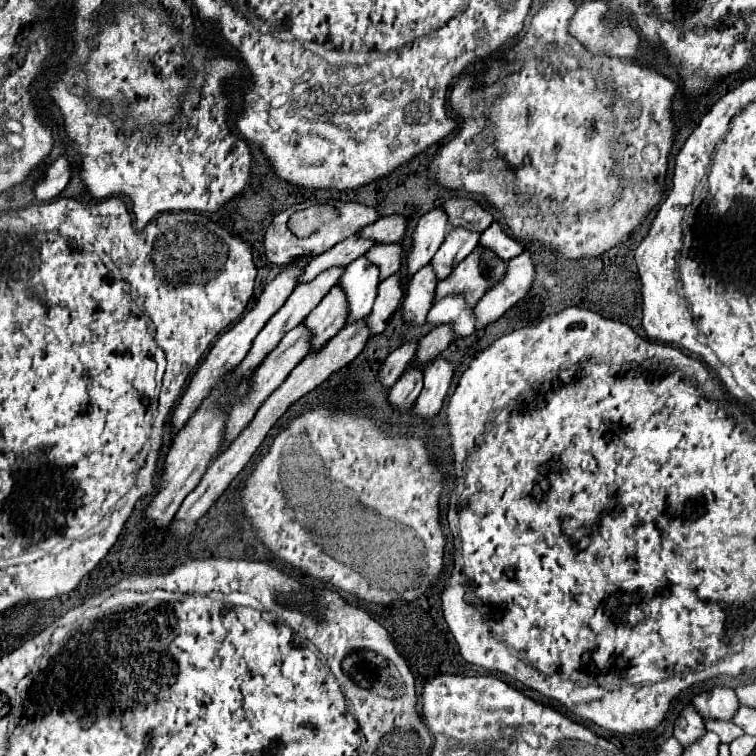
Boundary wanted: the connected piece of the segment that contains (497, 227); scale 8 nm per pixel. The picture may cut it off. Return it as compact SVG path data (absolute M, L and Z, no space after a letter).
M494 221L482 235L480 235L480 245L490 247L492 251L496 251L496 255L504 261L520 255L526 251L526 245L514 237L510 237L502 225L498 221Z

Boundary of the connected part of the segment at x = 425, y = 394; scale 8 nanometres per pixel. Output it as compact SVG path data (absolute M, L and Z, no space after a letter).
M436 357L434 361L430 361L426 365L426 369L424 369L424 389L418 395L416 409L414 409L414 413L418 417L428 419L428 417L434 417L440 411L444 397L448 393L452 375L454 375L454 365L448 359Z

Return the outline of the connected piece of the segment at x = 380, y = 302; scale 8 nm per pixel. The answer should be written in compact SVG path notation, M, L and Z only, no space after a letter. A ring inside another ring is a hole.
M400 273L390 275L388 279L384 279L378 285L376 303L374 303L372 313L368 315L368 325L370 325L372 335L378 335L386 329L390 317L394 315L396 307L402 301L402 297L404 297L404 291L402 291L402 275Z

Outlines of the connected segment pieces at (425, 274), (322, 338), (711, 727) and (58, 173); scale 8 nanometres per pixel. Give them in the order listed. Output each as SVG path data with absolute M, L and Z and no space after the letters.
M432 263L424 265L408 283L406 297L402 301L404 307L404 321L422 325L430 307L434 305L434 289L438 285L438 277L434 277Z
M334 285L330 293L320 301L320 305L306 317L306 327L312 331L312 349L320 349L328 339L332 339L346 323L348 305L346 295L340 285Z
M704 719L704 725L708 731L714 731L722 743L730 743L732 739L742 735L742 729L738 729L738 725L734 725L732 721L706 721Z
M66 155L58 157L44 173L44 177L38 181L34 193L36 193L36 199L40 201L52 201L60 195L60 191L68 185L70 181L70 175L72 175L72 165L68 161Z

